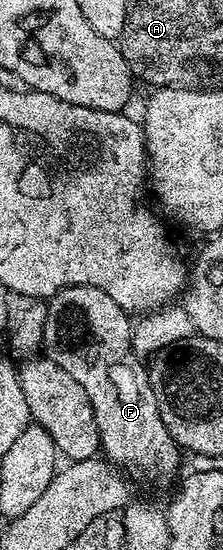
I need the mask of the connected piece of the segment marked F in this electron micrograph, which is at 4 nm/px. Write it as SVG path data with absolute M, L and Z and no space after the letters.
M69 284L55 296L49 297L46 304L42 348L49 360L68 370L68 374L72 374L72 378L84 386L84 394L88 394L95 414L100 448L105 459L127 473L143 472L148 479L166 484L178 468L180 449L172 434L168 434L164 418L160 418L160 406L150 385L150 373L147 365L134 353L131 331L131 317L123 308L116 306L116 302L112 302L104 290L87 284Z

